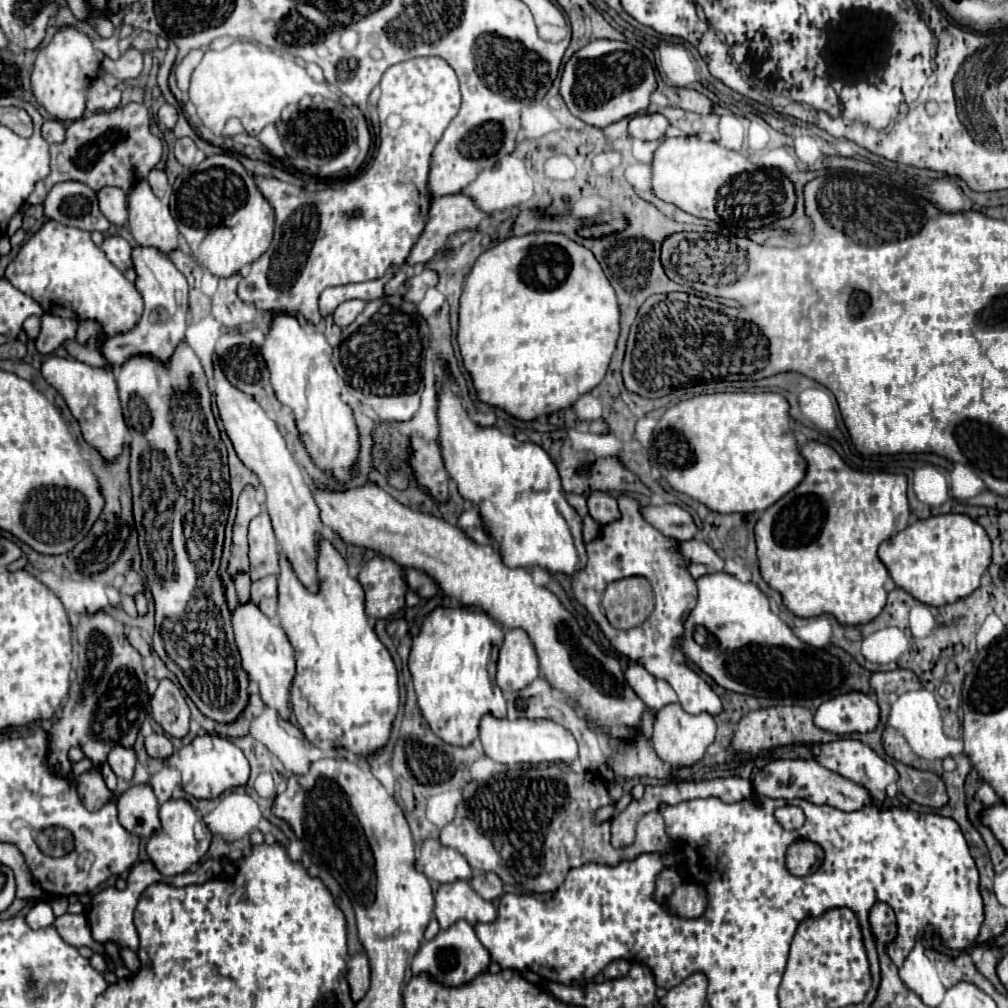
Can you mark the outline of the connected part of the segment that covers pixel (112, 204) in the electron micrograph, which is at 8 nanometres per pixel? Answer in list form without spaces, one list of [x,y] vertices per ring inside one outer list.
[[[104,188],[98,192],[102,214],[116,226],[128,224],[128,198],[120,188]]]

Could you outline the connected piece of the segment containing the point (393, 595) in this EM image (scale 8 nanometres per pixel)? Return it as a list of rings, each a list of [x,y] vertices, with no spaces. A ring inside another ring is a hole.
[[[372,558],[362,566],[358,582],[366,592],[366,614],[370,618],[390,618],[404,608],[406,582],[402,568],[390,558]]]

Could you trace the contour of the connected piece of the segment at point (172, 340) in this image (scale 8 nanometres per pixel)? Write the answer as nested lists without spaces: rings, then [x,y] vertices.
[[[138,246],[132,250],[132,258],[134,258],[134,270],[138,274],[136,288],[144,298],[144,314],[134,330],[104,338],[100,352],[112,366],[120,366],[120,362],[124,362],[124,358],[130,358],[132,354],[152,354],[154,358],[160,358],[164,362],[172,356],[176,342],[184,340],[186,332],[186,314],[188,314],[186,278],[176,270],[176,266],[172,266],[170,258],[160,254],[156,248]]]

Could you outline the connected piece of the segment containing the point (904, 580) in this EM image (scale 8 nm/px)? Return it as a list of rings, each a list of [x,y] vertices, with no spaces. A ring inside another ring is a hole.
[[[940,514],[918,520],[878,548],[894,584],[928,606],[946,606],[966,598],[980,586],[980,576],[992,562],[992,544],[980,524],[964,514]]]

